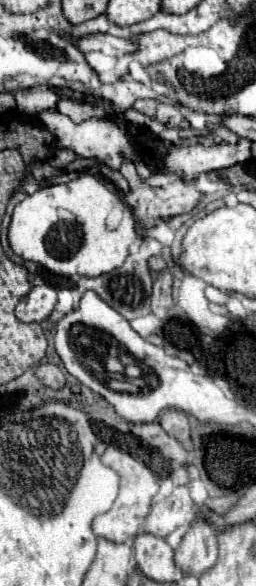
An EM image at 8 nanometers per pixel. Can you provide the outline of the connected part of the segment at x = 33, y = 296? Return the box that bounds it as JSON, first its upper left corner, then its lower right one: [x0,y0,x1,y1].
[16,283,56,323]

